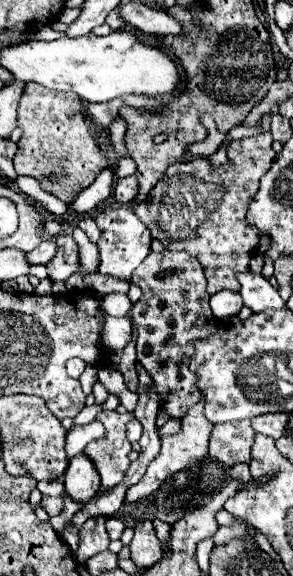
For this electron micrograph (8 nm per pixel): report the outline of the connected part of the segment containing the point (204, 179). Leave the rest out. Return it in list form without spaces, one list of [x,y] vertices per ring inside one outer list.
[[[270,134],[234,140],[228,144],[228,154],[230,154],[232,164],[220,166],[216,170],[210,168],[210,162],[206,158],[182,160],[182,162],[168,166],[162,180],[148,194],[148,200],[140,202],[134,208],[136,216],[146,224],[152,238],[158,238],[166,250],[184,250],[202,264],[206,280],[208,280],[208,294],[216,294],[224,288],[238,292],[236,272],[248,270],[248,262],[256,254],[256,246],[258,246],[256,230],[252,226],[248,226],[248,222],[246,222],[248,204],[252,200],[252,194],[258,192],[260,178],[270,170],[272,158],[276,156],[276,152],[272,150]]]

